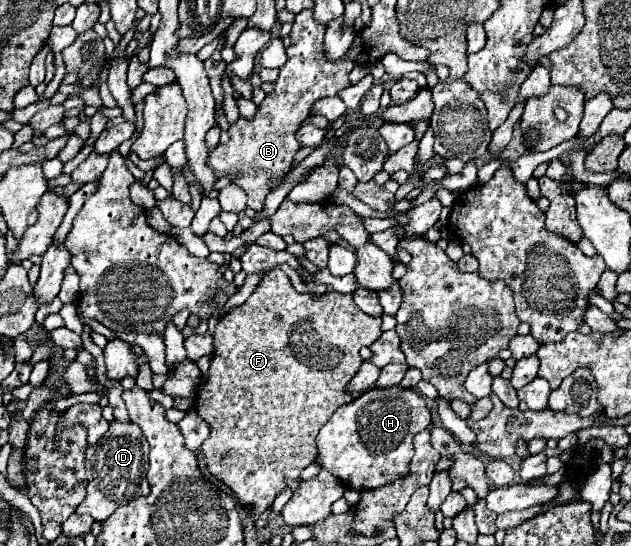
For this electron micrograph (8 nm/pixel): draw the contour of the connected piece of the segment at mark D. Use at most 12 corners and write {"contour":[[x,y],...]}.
{"contour":[[110,422],[86,450],[88,496],[76,508],[106,520],[150,492],[148,442]]}

